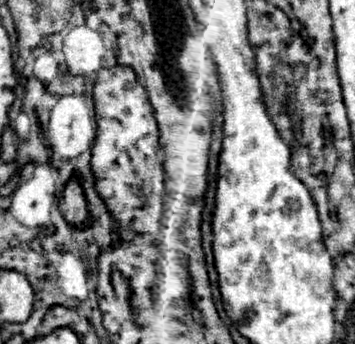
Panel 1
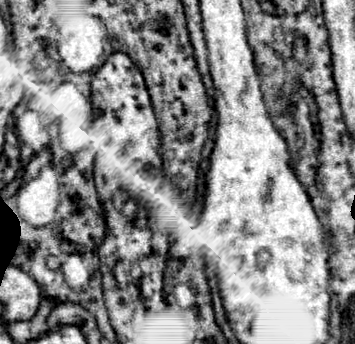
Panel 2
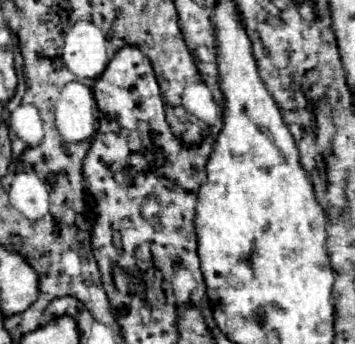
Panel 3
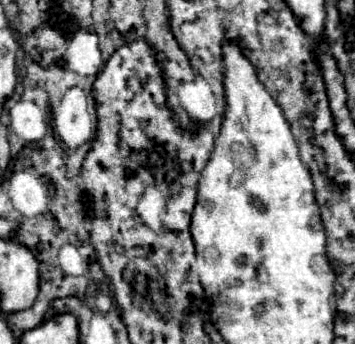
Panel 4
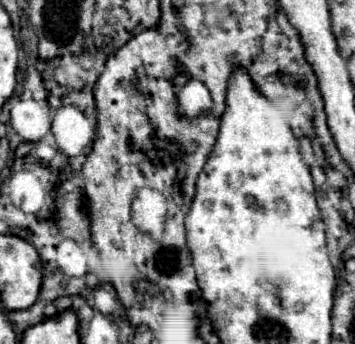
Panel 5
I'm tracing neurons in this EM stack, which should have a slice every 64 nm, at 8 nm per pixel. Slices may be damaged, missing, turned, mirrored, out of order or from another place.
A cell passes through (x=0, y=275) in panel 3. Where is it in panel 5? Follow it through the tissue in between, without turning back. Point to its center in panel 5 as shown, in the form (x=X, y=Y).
(x=13, y=270)

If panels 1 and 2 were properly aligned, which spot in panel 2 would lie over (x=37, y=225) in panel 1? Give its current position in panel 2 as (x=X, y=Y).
(x=42, y=225)

